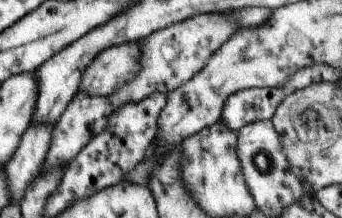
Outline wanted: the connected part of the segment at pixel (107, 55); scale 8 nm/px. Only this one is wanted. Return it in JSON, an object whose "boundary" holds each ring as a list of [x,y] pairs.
{"boundary":[[[139,40],[123,43],[97,53],[85,67],[78,90],[87,95],[107,96],[131,81],[139,71]]]}

